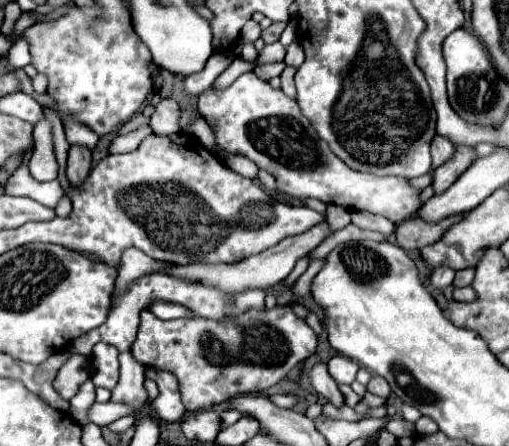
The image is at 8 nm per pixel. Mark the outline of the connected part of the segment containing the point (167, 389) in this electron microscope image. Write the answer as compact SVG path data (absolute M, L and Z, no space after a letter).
M154 367L146 369L146 377L154 379L160 389L160 397L150 403L152 415L158 415L158 419L162 421L178 421L184 415L184 405L182 405L176 377L170 375L168 371L154 369Z

